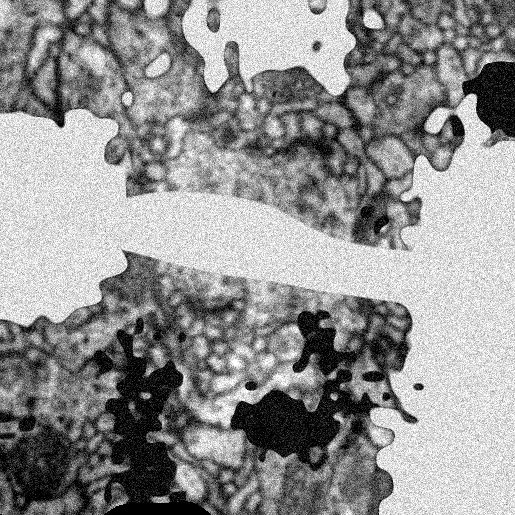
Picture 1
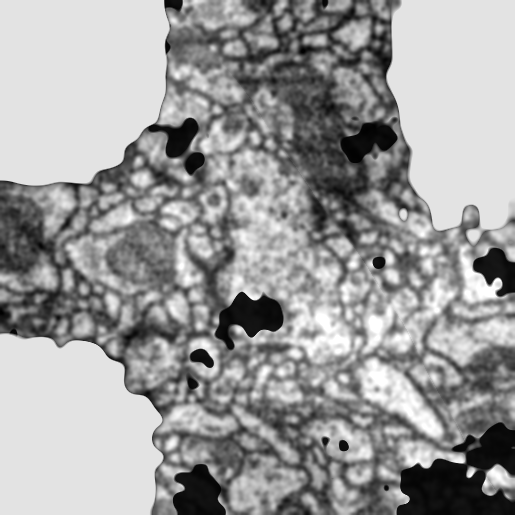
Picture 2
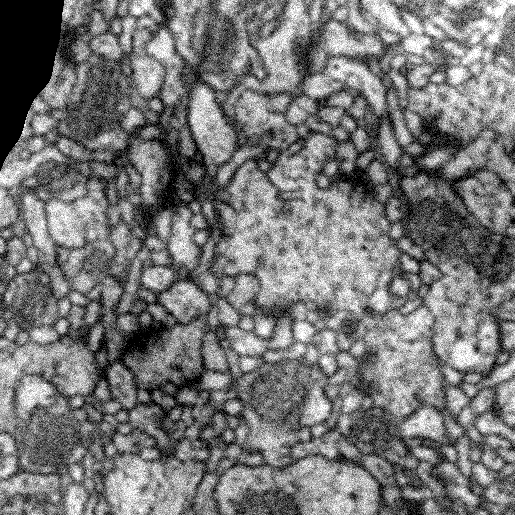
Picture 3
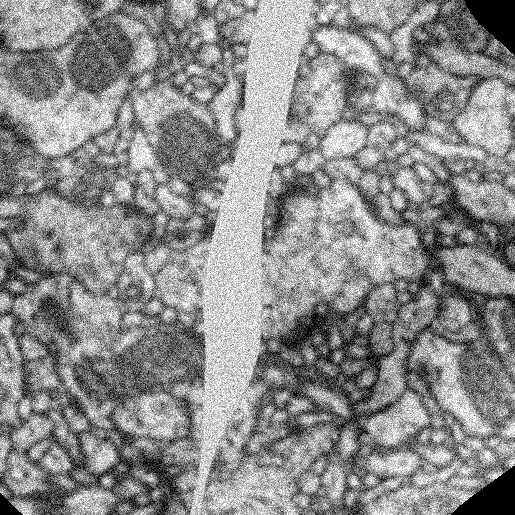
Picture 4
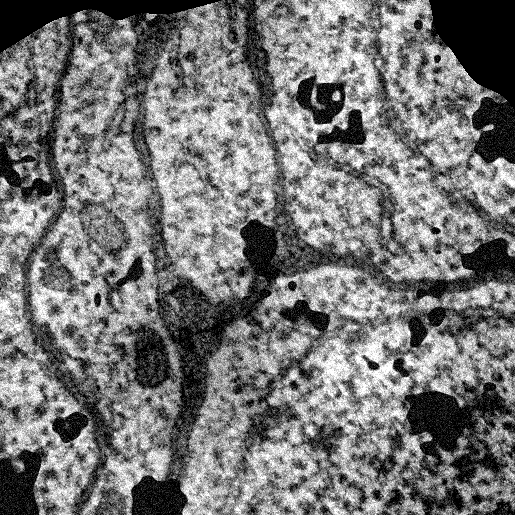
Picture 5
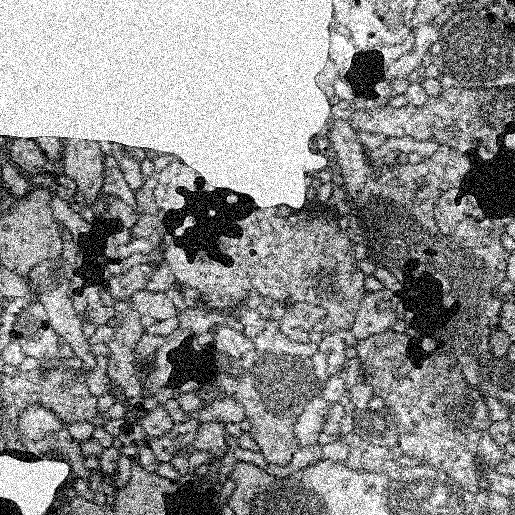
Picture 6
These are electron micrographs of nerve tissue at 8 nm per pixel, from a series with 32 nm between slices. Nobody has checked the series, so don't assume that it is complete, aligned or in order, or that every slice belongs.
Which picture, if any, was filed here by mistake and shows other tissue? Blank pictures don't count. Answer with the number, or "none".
5

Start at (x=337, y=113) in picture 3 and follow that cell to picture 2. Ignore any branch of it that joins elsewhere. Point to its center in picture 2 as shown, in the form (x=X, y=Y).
(x=392, y=276)

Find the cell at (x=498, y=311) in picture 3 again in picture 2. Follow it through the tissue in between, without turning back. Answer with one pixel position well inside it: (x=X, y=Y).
(x=260, y=39)

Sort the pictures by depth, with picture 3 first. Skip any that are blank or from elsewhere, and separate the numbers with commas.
3, 1, 4, 2, 6

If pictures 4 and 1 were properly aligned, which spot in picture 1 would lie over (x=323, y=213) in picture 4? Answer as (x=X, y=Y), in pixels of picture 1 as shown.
(x=324, y=185)

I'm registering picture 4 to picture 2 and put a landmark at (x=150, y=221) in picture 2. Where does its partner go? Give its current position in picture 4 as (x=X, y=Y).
(x=161, y=172)

